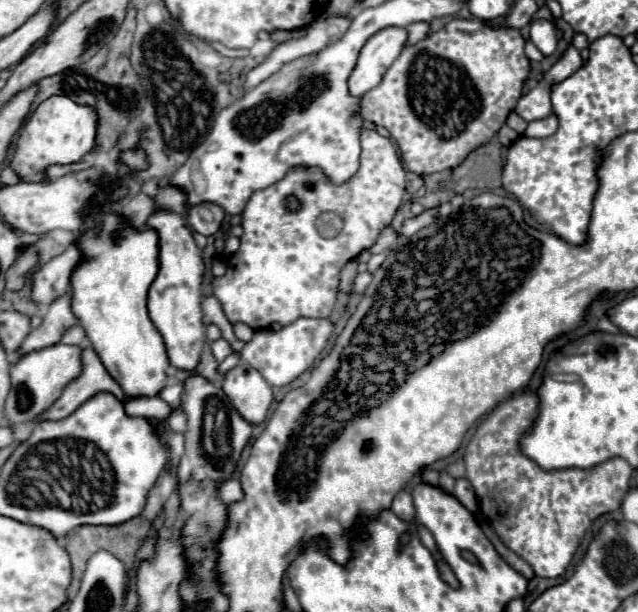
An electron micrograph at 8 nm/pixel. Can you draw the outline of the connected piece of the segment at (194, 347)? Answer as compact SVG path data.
M159 185L155 193L157 211L149 217L147 227L153 227L159 235L159 271L153 279L153 285L147 293L147 309L153 325L163 335L167 355L173 367L183 371L195 371L201 351L205 345L203 333L203 295L201 295L201 279L203 279L203 261L201 249L195 245L191 231L185 227L185 205L187 197L177 187Z

